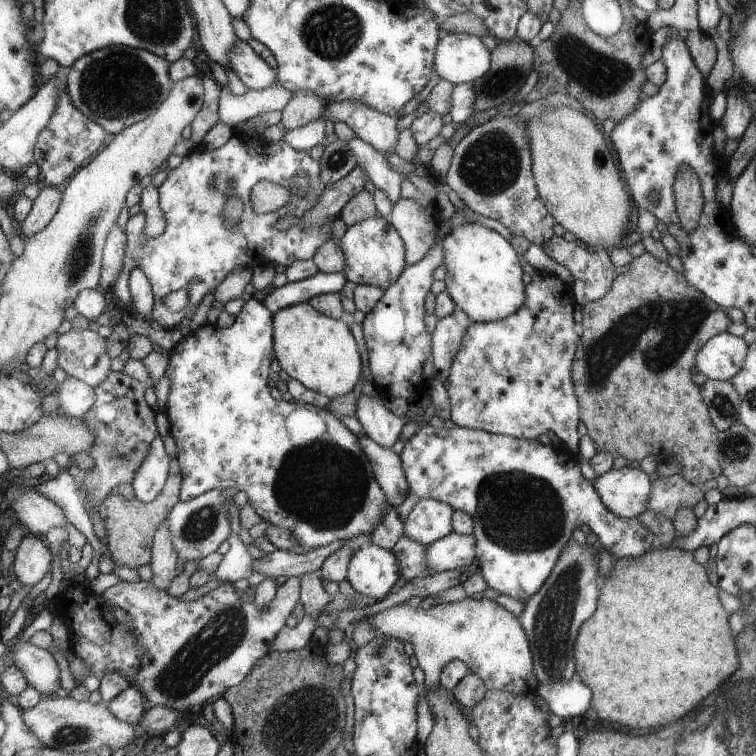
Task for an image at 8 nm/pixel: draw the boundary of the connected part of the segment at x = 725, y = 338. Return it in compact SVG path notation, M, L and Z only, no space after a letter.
M726 332L717 334L697 352L697 373L706 376L707 379L731 379L739 372L747 351L748 346L741 337Z

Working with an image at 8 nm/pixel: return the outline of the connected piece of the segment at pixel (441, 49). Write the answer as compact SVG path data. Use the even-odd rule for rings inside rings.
M447 33L443 36L434 50L432 67L435 68L439 79L456 83L473 82L490 68L491 52L489 53L481 43L481 38L466 33Z

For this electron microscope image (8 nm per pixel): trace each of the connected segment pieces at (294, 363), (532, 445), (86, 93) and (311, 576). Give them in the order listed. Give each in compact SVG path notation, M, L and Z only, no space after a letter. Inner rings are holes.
M308 303L293 304L273 314L273 355L279 367L287 373L290 379L298 381L308 390L327 396L329 400L350 392L359 378L361 360L359 360L357 346L355 346L355 340L347 324L343 324L341 318L331 319L327 315L320 314Z
M421 424L416 431L404 444L398 449L400 464L404 471L404 478L408 482L408 489L419 499L434 499L438 502L447 503L454 511L461 510L465 512L473 522L472 536L474 539L474 558L479 563L480 576L487 585L488 589L493 590L499 595L509 596L521 601L527 601L535 592L539 591L545 578L549 576L553 569L553 564L557 561L559 550L571 539L571 530L573 528L585 528L593 532L597 537L597 545L603 551L607 551L612 558L617 560L619 557L635 557L644 554L653 548L655 536L645 526L642 526L635 519L625 519L613 515L607 507L601 504L600 496L597 496L593 486L581 476L577 454L559 447L556 443L543 446L535 439L517 439L508 435L499 435L496 433L487 433L479 430L467 429L464 427L453 426L447 429L435 429L429 425Z
M108 45L103 49L85 54L73 62L66 70L66 94L87 119L110 134L118 134L122 129L141 121L152 114L161 102L168 98L173 82L169 80L168 62L155 54L142 49L133 49L124 45Z
M318 571L304 573L300 576L300 604L303 606L305 614L316 618L323 612L324 608L334 598L327 594L322 588L323 581L320 579Z

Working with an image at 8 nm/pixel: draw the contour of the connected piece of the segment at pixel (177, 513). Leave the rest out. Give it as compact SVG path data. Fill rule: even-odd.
M212 489L196 498L187 501L178 501L169 510L166 526L172 538L172 546L176 551L176 558L181 560L200 560L215 552L218 546L230 534L228 516L224 509L224 499L219 489Z

